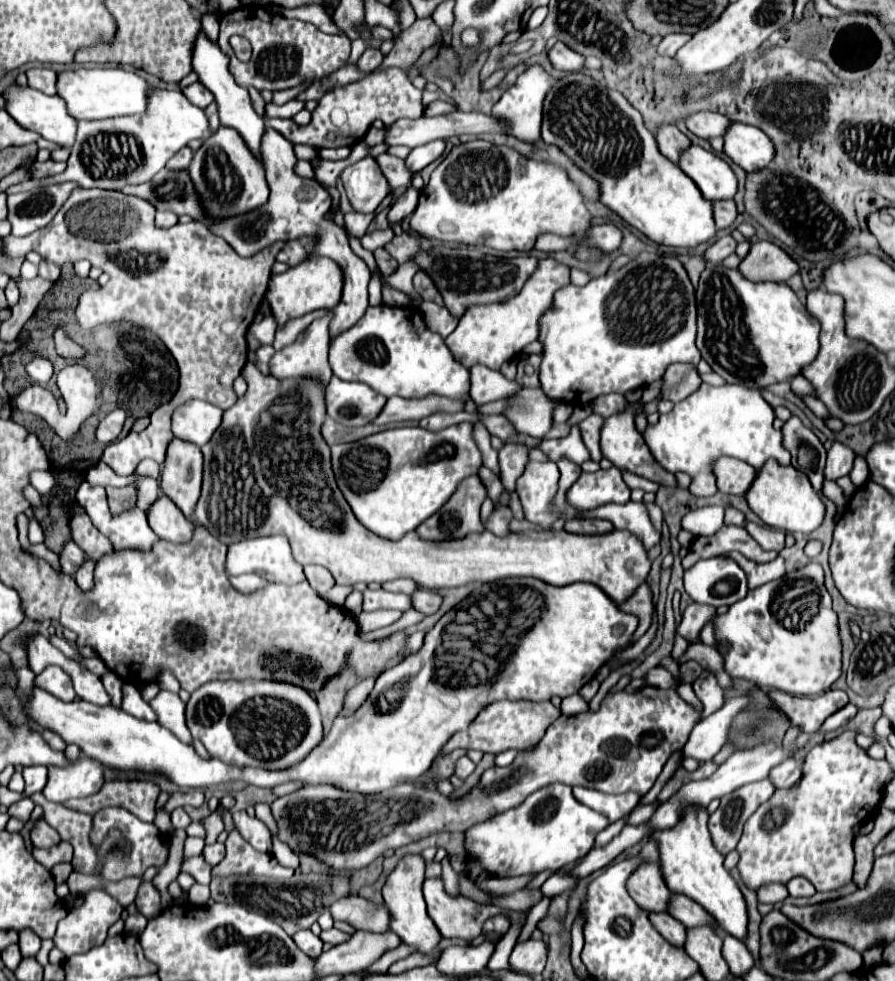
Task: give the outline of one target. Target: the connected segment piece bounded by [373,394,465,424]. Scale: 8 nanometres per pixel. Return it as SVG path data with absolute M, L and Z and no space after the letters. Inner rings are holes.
M399 396L389 398L381 414L373 420L373 424L389 424L389 422L405 422L405 420L421 420L435 412L461 412L465 400L455 400L447 396L425 396L403 400Z

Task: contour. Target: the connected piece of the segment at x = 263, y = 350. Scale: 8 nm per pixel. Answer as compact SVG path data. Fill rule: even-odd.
M260 346L257 349L257 368L263 372L263 374L270 375L268 364L273 354L275 354L275 348L273 348L273 346Z

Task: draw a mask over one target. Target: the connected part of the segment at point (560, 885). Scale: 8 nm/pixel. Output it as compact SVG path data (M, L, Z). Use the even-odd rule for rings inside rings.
M553 874L545 880L545 884L541 886L541 894L545 898L553 898L565 890L571 890L577 884L577 880L571 880L569 876L561 876L561 874Z

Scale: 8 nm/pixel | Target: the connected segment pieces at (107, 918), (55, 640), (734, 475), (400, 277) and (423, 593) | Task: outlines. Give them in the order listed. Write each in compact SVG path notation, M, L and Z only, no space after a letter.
M91 890L85 894L85 902L83 906L71 910L59 924L57 924L57 932L53 936L53 942L55 942L55 948L59 948L65 958L71 958L75 954L83 954L95 946L101 946L107 938L107 930L111 924L115 924L119 918L121 918L121 912L123 912L123 906L113 900L107 892L101 892L101 890Z
M53 635L50 639L50 642L61 650L66 657L75 661L78 661L82 658L78 651L74 649L74 647L64 638L59 638L56 635Z
M719 458L713 462L713 474L717 480L717 488L723 494L745 494L751 482L755 480L757 470L747 462L735 458Z
M405 262L405 264L399 264L397 270L391 274L391 276L383 276L385 284L399 290L399 292L404 292L406 295L411 295L416 299L415 306L420 307L422 303L421 296L415 291L411 280L415 276L417 268L411 264L411 262Z
M419 588L419 590L415 590L415 592L411 594L411 604L413 604L413 608L415 608L417 612L421 612L421 614L433 614L433 612L439 610L441 596L439 596L437 592L433 592L433 590L423 590L423 588Z

